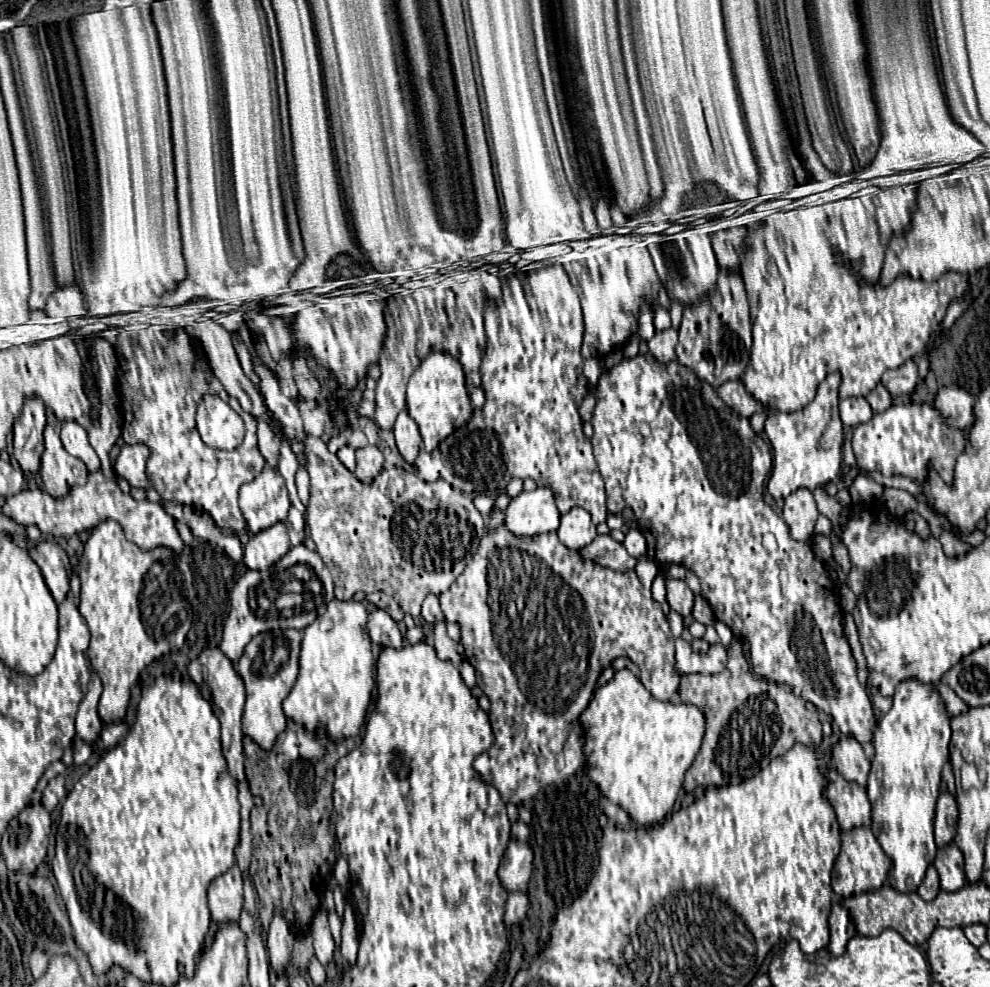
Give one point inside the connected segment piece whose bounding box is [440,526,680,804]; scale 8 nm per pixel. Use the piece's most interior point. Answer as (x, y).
(593, 614)

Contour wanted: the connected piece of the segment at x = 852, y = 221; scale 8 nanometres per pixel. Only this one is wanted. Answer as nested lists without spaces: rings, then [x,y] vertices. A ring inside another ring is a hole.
[[[908,184],[908,186],[896,186],[896,188],[886,188],[880,190],[880,194],[876,196],[862,196],[862,198],[846,198],[846,200],[838,200],[838,202],[830,202],[830,204],[822,204],[822,206],[814,206],[814,208],[796,208],[790,212],[776,212],[772,216],[768,216],[764,220],[764,226],[748,230],[748,238],[746,238],[746,254],[742,256],[742,278],[746,284],[746,292],[748,292],[748,302],[750,302],[750,318],[752,318],[752,348],[750,348],[750,364],[742,376],[742,384],[746,388],[746,392],[750,392],[750,396],[754,396],[762,406],[770,406],[776,408],[780,412],[794,412],[798,408],[804,408],[816,394],[816,386],[818,382],[832,370],[840,372],[842,382],[840,382],[840,398],[850,398],[850,396],[866,396],[878,382],[884,370],[890,368],[898,368],[900,364],[904,364],[906,360],[926,352],[926,348],[930,346],[930,336],[933,330],[940,328],[940,324],[946,314],[948,302],[962,296],[964,290],[968,288],[968,276],[966,274],[958,274],[958,272],[946,272],[940,280],[936,282],[924,282],[924,280],[912,280],[910,276],[898,276],[890,286],[882,288],[882,286],[870,286],[870,284],[860,284],[856,280],[856,276],[842,264],[842,262],[856,262],[860,260],[862,270],[860,274],[880,274],[882,270],[882,260],[884,260],[884,250],[886,250],[886,242],[890,240],[890,236],[894,232],[900,230],[908,230],[910,224],[910,214],[914,212],[916,206],[916,186]]]

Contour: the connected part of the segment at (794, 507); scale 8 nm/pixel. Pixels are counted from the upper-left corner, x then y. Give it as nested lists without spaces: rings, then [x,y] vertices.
[[[798,488],[784,502],[784,522],[790,528],[794,540],[808,542],[818,518],[818,508],[808,488]]]

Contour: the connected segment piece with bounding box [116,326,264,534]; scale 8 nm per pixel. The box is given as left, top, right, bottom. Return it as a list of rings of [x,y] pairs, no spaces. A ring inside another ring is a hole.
[[[148,326],[140,332],[122,330],[116,350],[124,358],[124,382],[120,386],[124,416],[122,438],[126,444],[144,442],[150,446],[152,456],[146,462],[150,488],[164,500],[206,512],[224,532],[244,532],[246,522],[238,508],[238,490],[264,468],[264,456],[256,440],[256,420],[240,408],[238,400],[230,400],[222,384],[214,378],[208,362],[196,352],[186,330],[176,330],[174,336],[166,336],[162,326]],[[204,394],[218,394],[224,402],[230,400],[232,410],[236,410],[246,424],[246,440],[232,452],[206,446],[196,430],[194,414]]]

